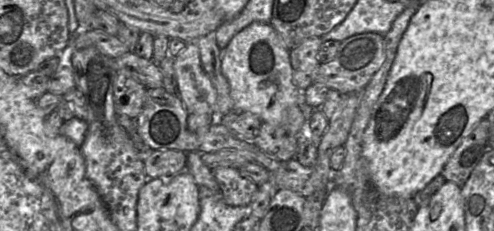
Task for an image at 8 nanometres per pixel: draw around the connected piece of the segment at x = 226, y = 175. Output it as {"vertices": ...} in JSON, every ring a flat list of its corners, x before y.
{"vertices":[[216,167,212,172,227,205,249,206,253,194,259,189,254,182,243,178,235,168]]}

